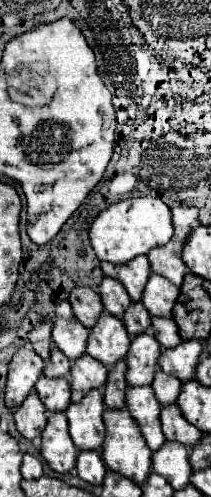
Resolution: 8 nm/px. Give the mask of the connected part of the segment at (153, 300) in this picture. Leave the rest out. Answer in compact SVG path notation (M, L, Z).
M152 273L152 277L148 277L148 285L144 287L142 303L150 315L172 317L172 307L176 303L176 297L178 297L178 287L172 285L166 277Z

